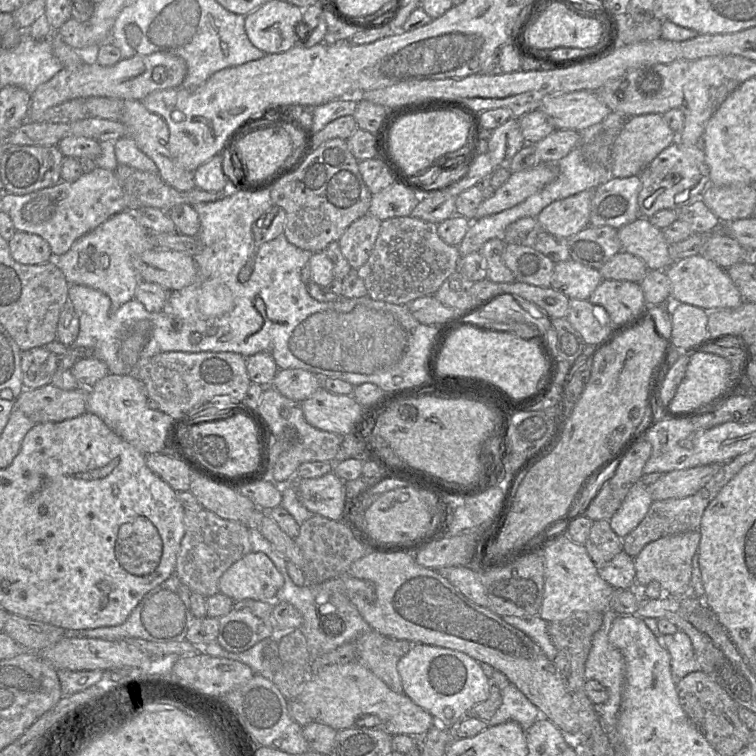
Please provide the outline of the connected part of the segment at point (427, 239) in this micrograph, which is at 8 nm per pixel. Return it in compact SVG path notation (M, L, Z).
M411 216L394 217L382 221L372 253L366 263L357 269L364 281L367 295L373 300L402 305L417 298L434 295L444 281L458 270L459 248L444 242L437 231L438 224Z

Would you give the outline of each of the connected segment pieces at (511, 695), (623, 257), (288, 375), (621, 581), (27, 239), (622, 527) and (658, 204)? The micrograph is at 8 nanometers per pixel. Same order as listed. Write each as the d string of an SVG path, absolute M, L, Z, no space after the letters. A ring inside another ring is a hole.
M512 683L501 689L502 703L493 717L485 721L496 726L507 721L518 722L524 731L538 719L542 712Z
M620 251L600 269L603 280L624 280L639 283L648 272L646 264L637 256Z
M304 369L279 370L271 386L283 396L302 402L323 386L325 378Z
M623 550L606 565L598 567L598 572L614 589L632 589L636 586L634 559Z
M15 231L8 244L11 257L20 264L38 265L54 258L48 242L36 234Z
M638 480L629 490L621 506L609 519L611 529L617 536L624 538L639 525L652 502L647 485Z
M678 139L662 150L638 175L641 187L637 201L639 216L649 218L661 209L679 209L699 200L710 185L709 169L701 146L687 146Z

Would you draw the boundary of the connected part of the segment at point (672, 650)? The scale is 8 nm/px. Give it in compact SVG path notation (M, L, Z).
M643 618L643 621L669 652L671 657L671 672L676 685L689 673L700 670L691 640L685 632L678 629L673 634L662 635L657 626L657 619Z

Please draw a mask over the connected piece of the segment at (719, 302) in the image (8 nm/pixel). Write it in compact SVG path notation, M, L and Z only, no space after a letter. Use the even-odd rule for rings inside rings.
M694 255L674 261L664 269L671 282L671 301L686 303L707 311L716 309L734 309L743 303L737 287L729 277L726 269L704 255Z

